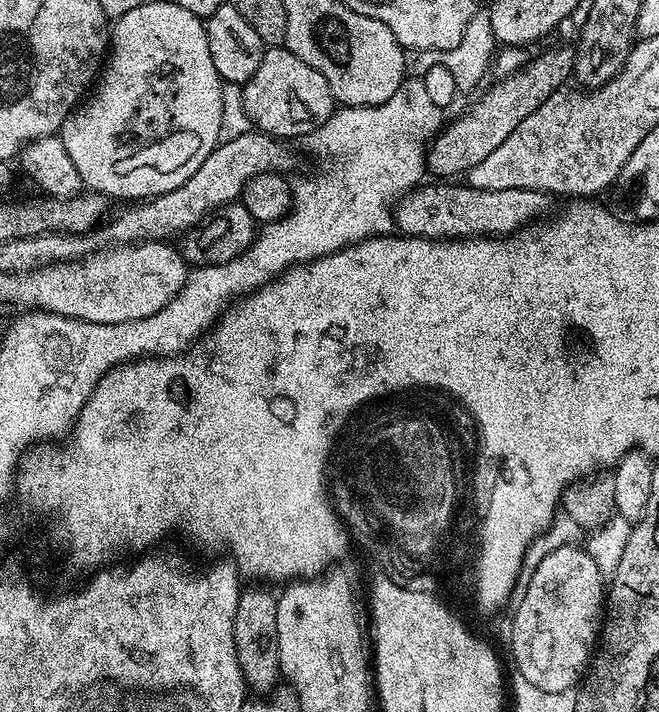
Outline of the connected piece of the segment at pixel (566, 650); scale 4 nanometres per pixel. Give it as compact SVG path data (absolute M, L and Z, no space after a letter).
M568 544L554 549L552 554L543 558L518 604L511 613L513 638L510 653L516 663L515 671L520 672L526 682L538 686L538 690L561 692L567 688L575 689L594 655L606 611L606 578L598 566L594 566L594 558L590 558L587 547Z

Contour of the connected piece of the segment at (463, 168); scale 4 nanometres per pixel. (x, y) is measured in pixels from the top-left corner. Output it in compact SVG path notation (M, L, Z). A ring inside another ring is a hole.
M571 47L548 48L537 60L536 57L529 59L511 76L499 77L495 81L497 84L490 85L488 89L485 87L475 97L477 100L452 125L449 123L436 133L426 157L427 171L431 175L433 172L436 178L460 178L478 166L478 162L482 162L486 154L494 154L494 150L498 150L498 146L502 146L502 142L506 142L506 138L518 130L521 122L530 118L530 114L534 114L534 110L546 102L546 98L561 91L567 85L564 83L573 79L575 61L576 54Z

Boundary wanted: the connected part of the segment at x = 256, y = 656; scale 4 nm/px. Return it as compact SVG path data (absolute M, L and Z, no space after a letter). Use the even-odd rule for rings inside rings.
M252 586L249 592L241 591L236 597L234 646L245 685L256 691L253 693L268 694L277 687L282 676L278 658L278 606L276 596L260 588L263 587Z

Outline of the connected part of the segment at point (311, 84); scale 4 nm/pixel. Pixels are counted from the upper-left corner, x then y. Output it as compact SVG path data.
M287 46L269 47L262 62L258 62L258 70L254 70L254 78L244 83L242 91L246 114L250 114L253 125L277 138L306 138L315 128L322 126L322 122L329 120L334 111L332 91L326 78L322 78L314 66L306 66L306 62Z

